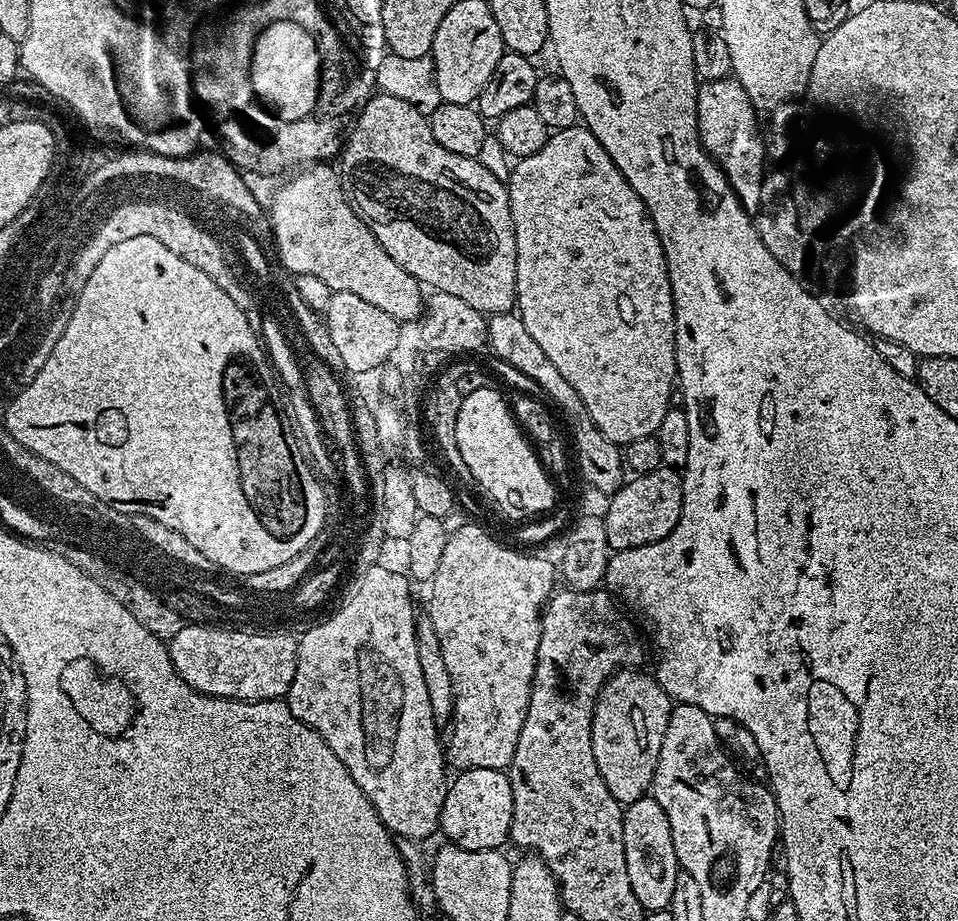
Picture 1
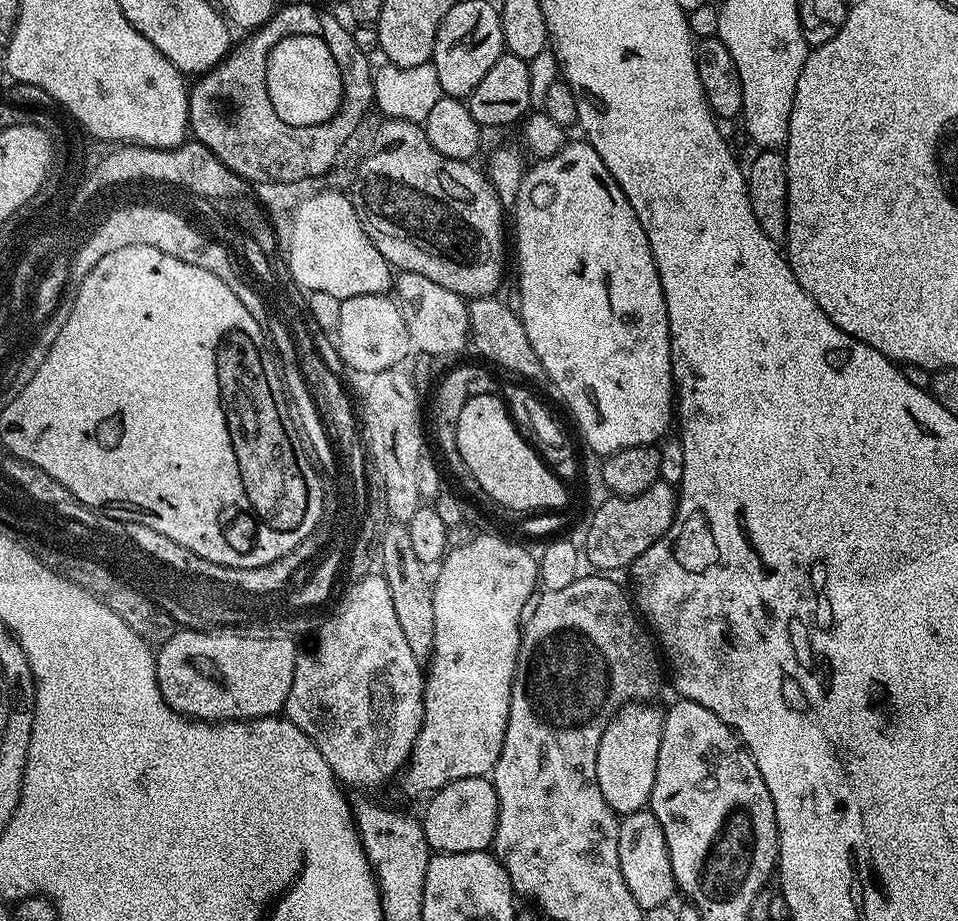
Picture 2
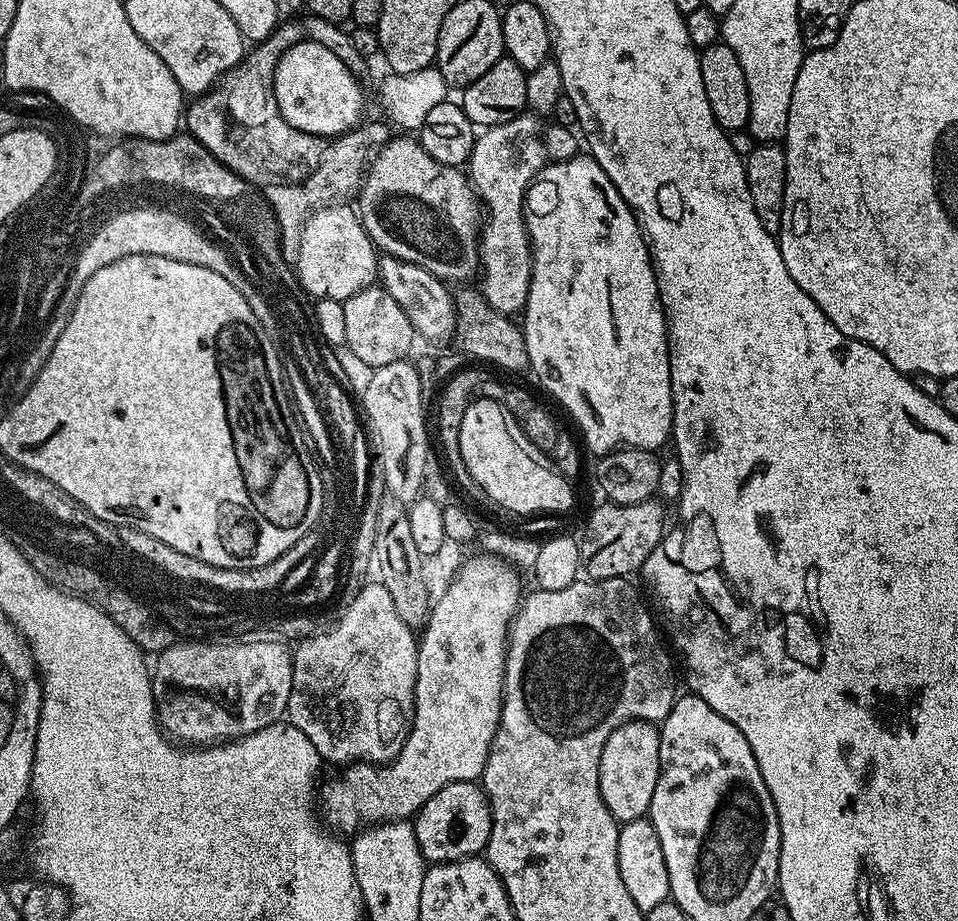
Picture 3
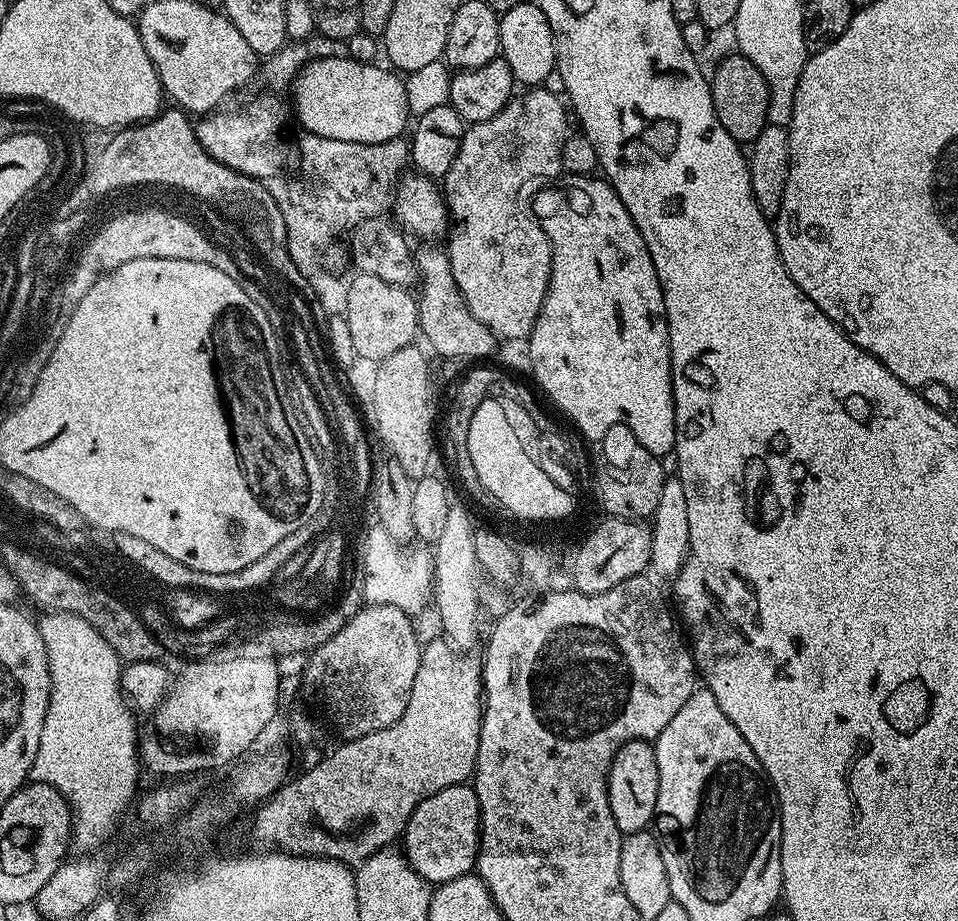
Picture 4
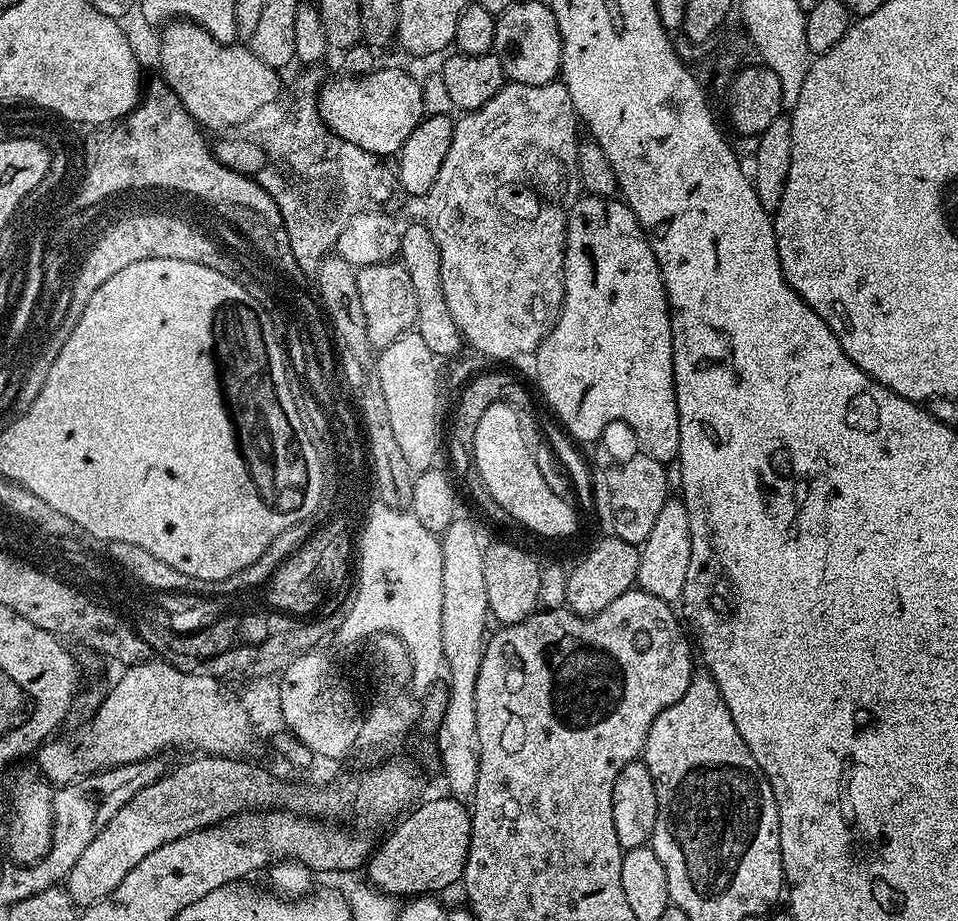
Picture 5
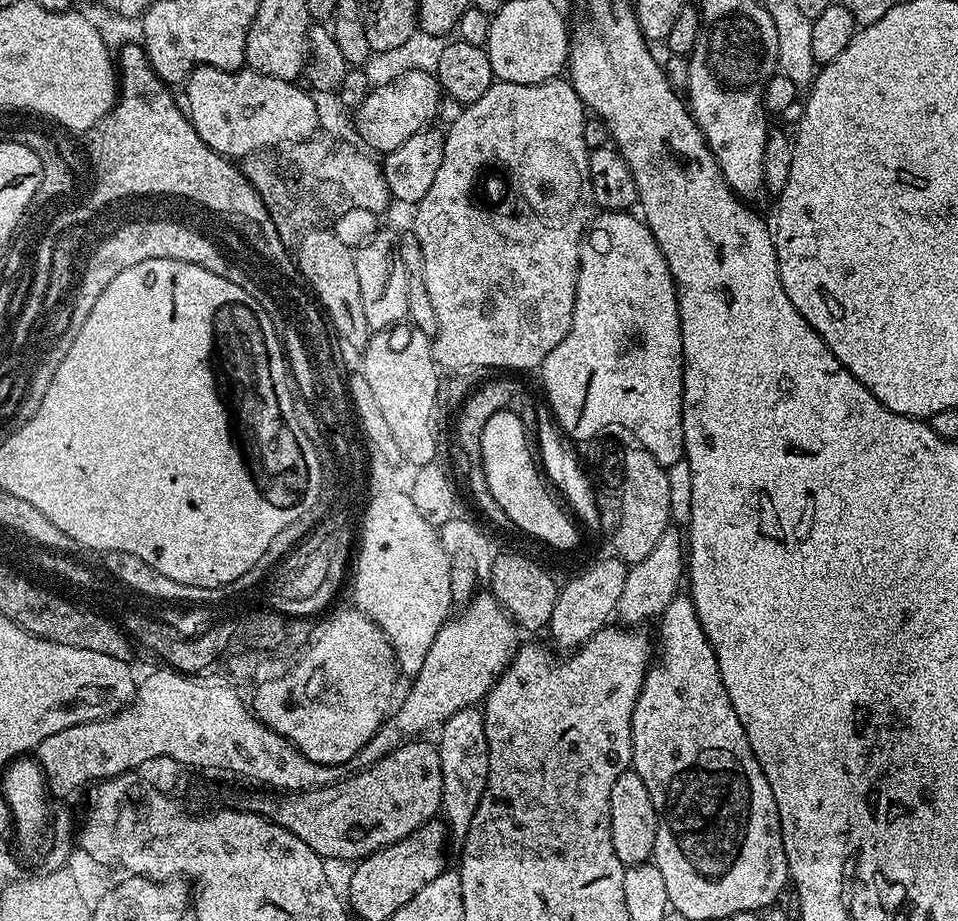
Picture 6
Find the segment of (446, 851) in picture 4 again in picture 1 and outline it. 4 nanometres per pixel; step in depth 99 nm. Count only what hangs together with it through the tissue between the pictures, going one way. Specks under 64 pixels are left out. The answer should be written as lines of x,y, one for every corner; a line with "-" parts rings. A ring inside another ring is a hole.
466,768
455,773
456,781
453,779
448,785
448,793
442,802
442,814
440,815
439,831
444,832
444,840
450,844
457,844
462,850
500,850
509,843
512,834
512,791
510,790
510,782
508,781
507,771
499,768

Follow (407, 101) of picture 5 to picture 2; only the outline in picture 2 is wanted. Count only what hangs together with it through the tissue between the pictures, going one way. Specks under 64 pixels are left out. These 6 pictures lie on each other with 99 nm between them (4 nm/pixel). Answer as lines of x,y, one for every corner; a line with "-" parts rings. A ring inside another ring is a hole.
320,35
287,36
272,47
266,62
266,90
278,118
296,127
325,124
339,110
343,97
338,63

